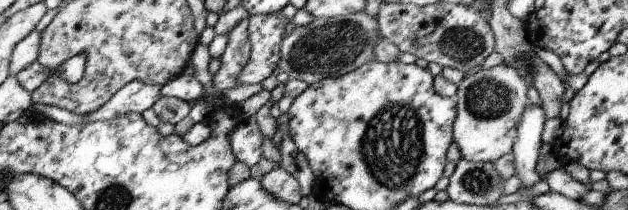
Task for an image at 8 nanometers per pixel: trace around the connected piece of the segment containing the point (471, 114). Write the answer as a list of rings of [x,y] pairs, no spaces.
[[[508,63],[481,69],[461,81],[455,96],[457,114],[453,123],[453,141],[462,158],[473,162],[495,162],[512,151],[517,125],[529,106],[527,89],[524,77]]]

